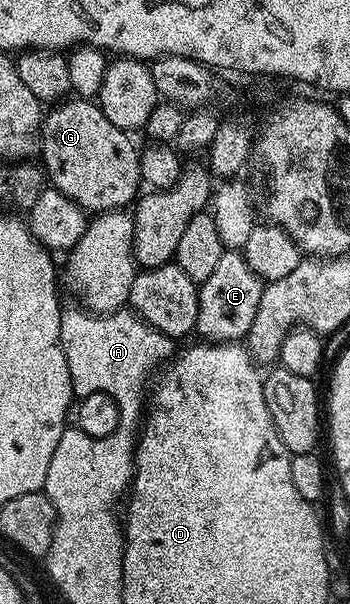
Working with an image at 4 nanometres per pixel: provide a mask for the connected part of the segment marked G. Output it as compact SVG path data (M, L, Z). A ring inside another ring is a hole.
M88 98L65 99L49 112L52 113L49 116L47 113L43 117L38 141L39 155L44 155L42 167L46 173L47 183L62 194L66 194L66 198L70 198L88 214L127 209L137 199L142 188L140 152L132 141L133 137L118 126L114 126L114 122L110 122L110 118L102 114L99 103Z

